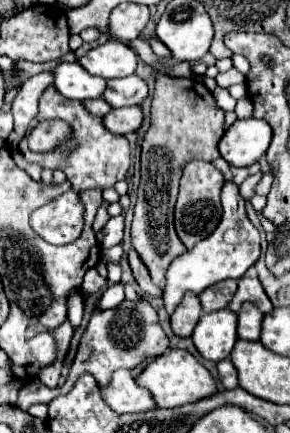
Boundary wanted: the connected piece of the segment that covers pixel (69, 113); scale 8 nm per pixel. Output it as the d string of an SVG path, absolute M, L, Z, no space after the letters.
M48 86L44 90L44 94L40 96L38 114L32 120L32 128L40 120L56 120L56 118L64 120L72 126L74 142L70 142L70 144L66 144L66 146L62 146L54 152L36 154L28 148L26 138L24 138L20 152L24 154L24 158L28 162L36 162L42 168L50 168L50 170L62 170L66 174L66 178L72 182L72 188L76 192L82 192L82 190L88 190L88 188L110 188L118 180L124 180L124 176L130 168L130 144L128 144L128 140L124 136L108 132L102 118L92 116L80 100L68 100L56 90L56 86Z

